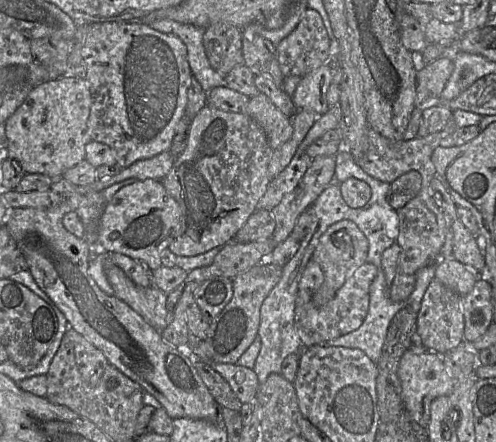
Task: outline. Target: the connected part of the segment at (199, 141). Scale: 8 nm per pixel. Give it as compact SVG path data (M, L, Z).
M206 104L191 119L186 146L161 180L181 208L179 233L168 249L176 256L196 256L233 241L266 191L272 152L264 130L248 114Z

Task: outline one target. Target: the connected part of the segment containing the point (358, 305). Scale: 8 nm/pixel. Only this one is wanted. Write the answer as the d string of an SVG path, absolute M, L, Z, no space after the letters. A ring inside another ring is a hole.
M310 259L298 284L295 306L295 327L303 347L325 344L329 340L359 328L368 312L370 285L376 274L376 266L366 261L351 272L332 300L324 305L316 305L311 297L313 292L322 285L324 274L319 264Z

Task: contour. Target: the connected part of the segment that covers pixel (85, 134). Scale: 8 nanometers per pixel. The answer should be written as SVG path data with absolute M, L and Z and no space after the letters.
M64 75L32 88L25 101L5 122L7 147L5 156L16 160L26 174L43 174L61 178L65 171L85 159L85 147L92 141L89 130L91 95L85 79Z

